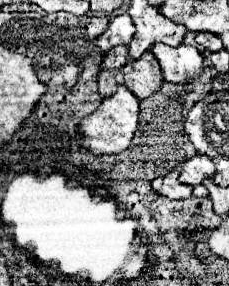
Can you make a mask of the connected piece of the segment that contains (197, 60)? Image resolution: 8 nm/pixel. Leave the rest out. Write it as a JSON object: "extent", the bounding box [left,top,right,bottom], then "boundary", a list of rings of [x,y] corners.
{"extent":[151,43,203,83],"boundary":[[[155,43],[151,53],[157,57],[163,77],[173,83],[187,83],[193,77],[201,73],[203,57],[195,47],[189,45],[179,45],[179,47],[169,47],[163,43]]]}

